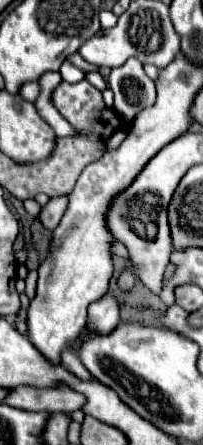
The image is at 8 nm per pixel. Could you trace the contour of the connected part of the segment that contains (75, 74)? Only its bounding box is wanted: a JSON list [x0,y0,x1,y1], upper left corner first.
[60,62,84,82]

